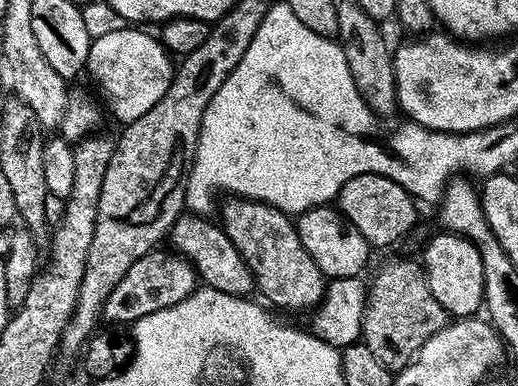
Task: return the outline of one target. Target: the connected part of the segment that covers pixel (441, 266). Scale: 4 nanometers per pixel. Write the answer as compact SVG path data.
M457 234L434 236L426 248L424 271L426 281L432 290L432 298L451 317L470 318L483 307L486 294L486 268L478 253L478 247L471 240Z

